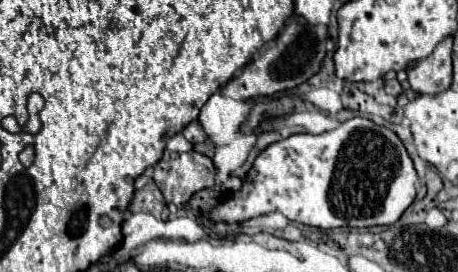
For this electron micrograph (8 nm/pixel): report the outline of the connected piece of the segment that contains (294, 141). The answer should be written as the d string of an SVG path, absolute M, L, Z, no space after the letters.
M357 116L357 118L351 118L351 120L347 120L347 122L341 122L335 130L323 132L323 134L319 134L319 136L313 136L313 134L293 134L293 136L281 140L281 142L275 142L275 144L267 146L267 148L265 148L265 150L255 158L253 168L247 172L247 176L245 176L245 180L243 180L243 188L237 190L237 192L233 192L233 194L229 194L225 200L221 200L221 202L219 202L219 204L209 212L209 216L211 216L211 220L215 220L215 222L239 224L239 222L243 222L243 220L247 220L247 218L257 218L257 216L263 216L263 214L267 214L267 212L279 210L281 214L285 214L285 216L287 216L289 220L293 220L293 222L309 224L309 226L323 228L323 230L329 230L329 228L341 228L341 226L349 226L349 228L387 226L387 224L395 224L395 222L399 220L399 216L407 210L407 206L415 200L415 194L417 194L415 184L417 184L417 180L419 180L419 178L417 178L415 168L413 168L413 162L411 162L411 158L409 158L405 146L401 144L399 136L397 136L395 132L387 130L385 126L377 126L377 124L373 124L371 120Z

